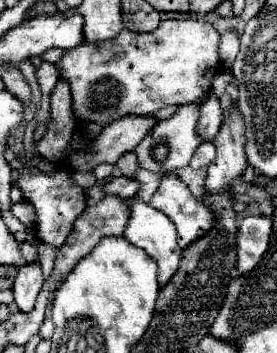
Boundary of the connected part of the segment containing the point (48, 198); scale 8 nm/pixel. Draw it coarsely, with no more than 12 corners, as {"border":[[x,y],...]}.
{"border":[[70,169],[24,171],[18,187],[36,209],[36,235],[60,247],[86,209]]}

